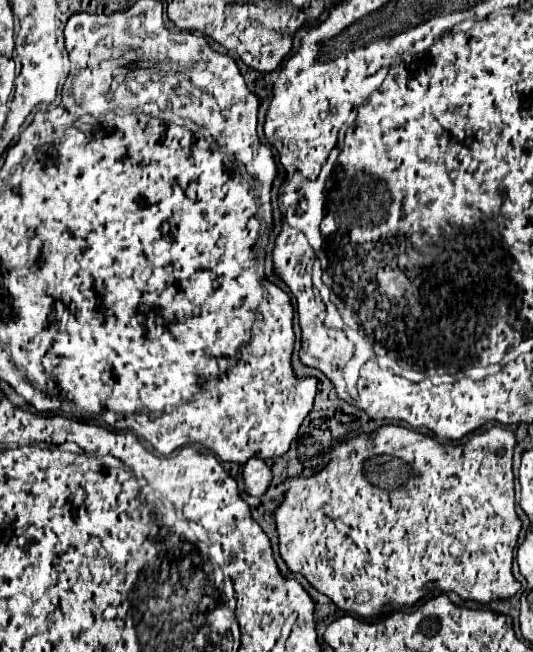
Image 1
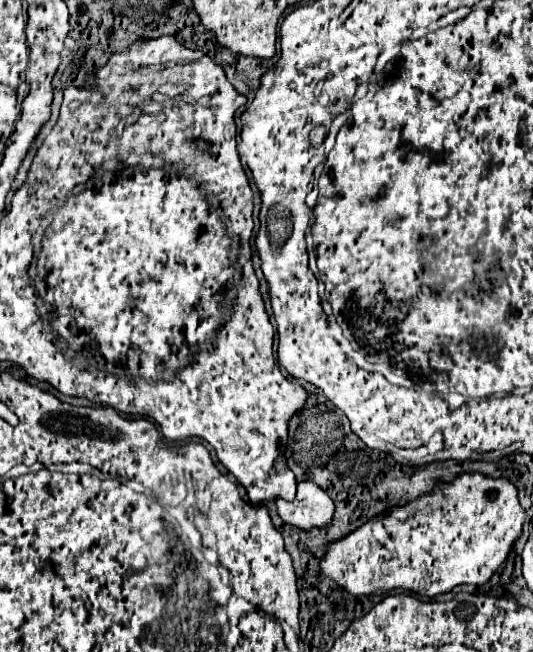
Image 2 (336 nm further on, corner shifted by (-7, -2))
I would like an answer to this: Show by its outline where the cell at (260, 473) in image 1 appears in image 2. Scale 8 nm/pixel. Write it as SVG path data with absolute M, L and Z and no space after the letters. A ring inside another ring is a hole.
M312 481L298 483L296 499L294 501L276 501L276 507L278 507L278 515L282 517L284 523L288 523L292 527L298 527L298 529L302 529L306 533L312 531L314 527L318 527L318 529L328 527L332 523L332 517L334 517L334 501L330 499L330 495L326 491L322 491Z

